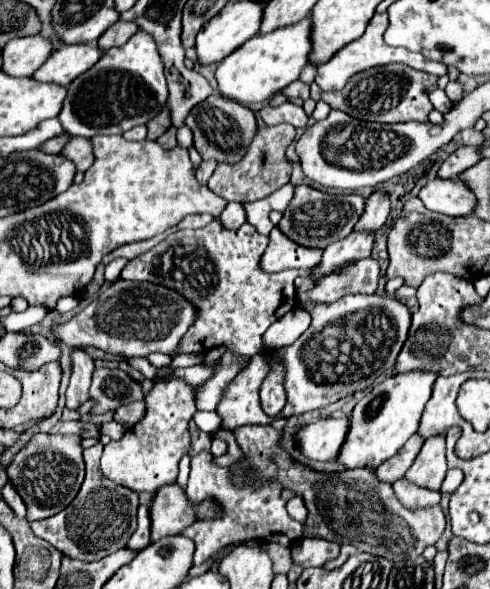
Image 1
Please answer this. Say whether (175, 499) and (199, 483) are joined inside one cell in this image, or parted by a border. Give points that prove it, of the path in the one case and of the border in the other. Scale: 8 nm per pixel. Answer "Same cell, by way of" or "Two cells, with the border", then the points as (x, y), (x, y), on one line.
Two cells, with the border (216, 506), (213, 503), (213, 501), (209, 499), (206, 500), (206, 502), (204, 502), (201, 506), (193, 507), (188, 502), (185, 489)

